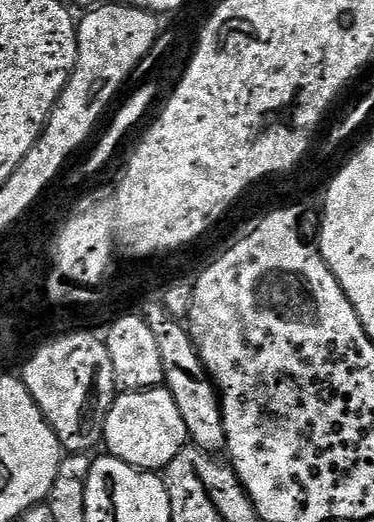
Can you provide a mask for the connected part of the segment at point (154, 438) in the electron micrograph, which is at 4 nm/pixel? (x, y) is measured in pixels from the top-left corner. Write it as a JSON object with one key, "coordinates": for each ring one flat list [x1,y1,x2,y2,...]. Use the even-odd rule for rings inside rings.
{"coordinates":[[144,389,134,393,118,392,113,399,113,406,105,420,105,436,103,445,108,456,117,457,123,463,127,463,136,469,148,469,150,471,163,471,179,455,179,451,190,444,187,423,183,423,183,415,179,415,179,407,175,407,175,399,171,399,169,390]]}

